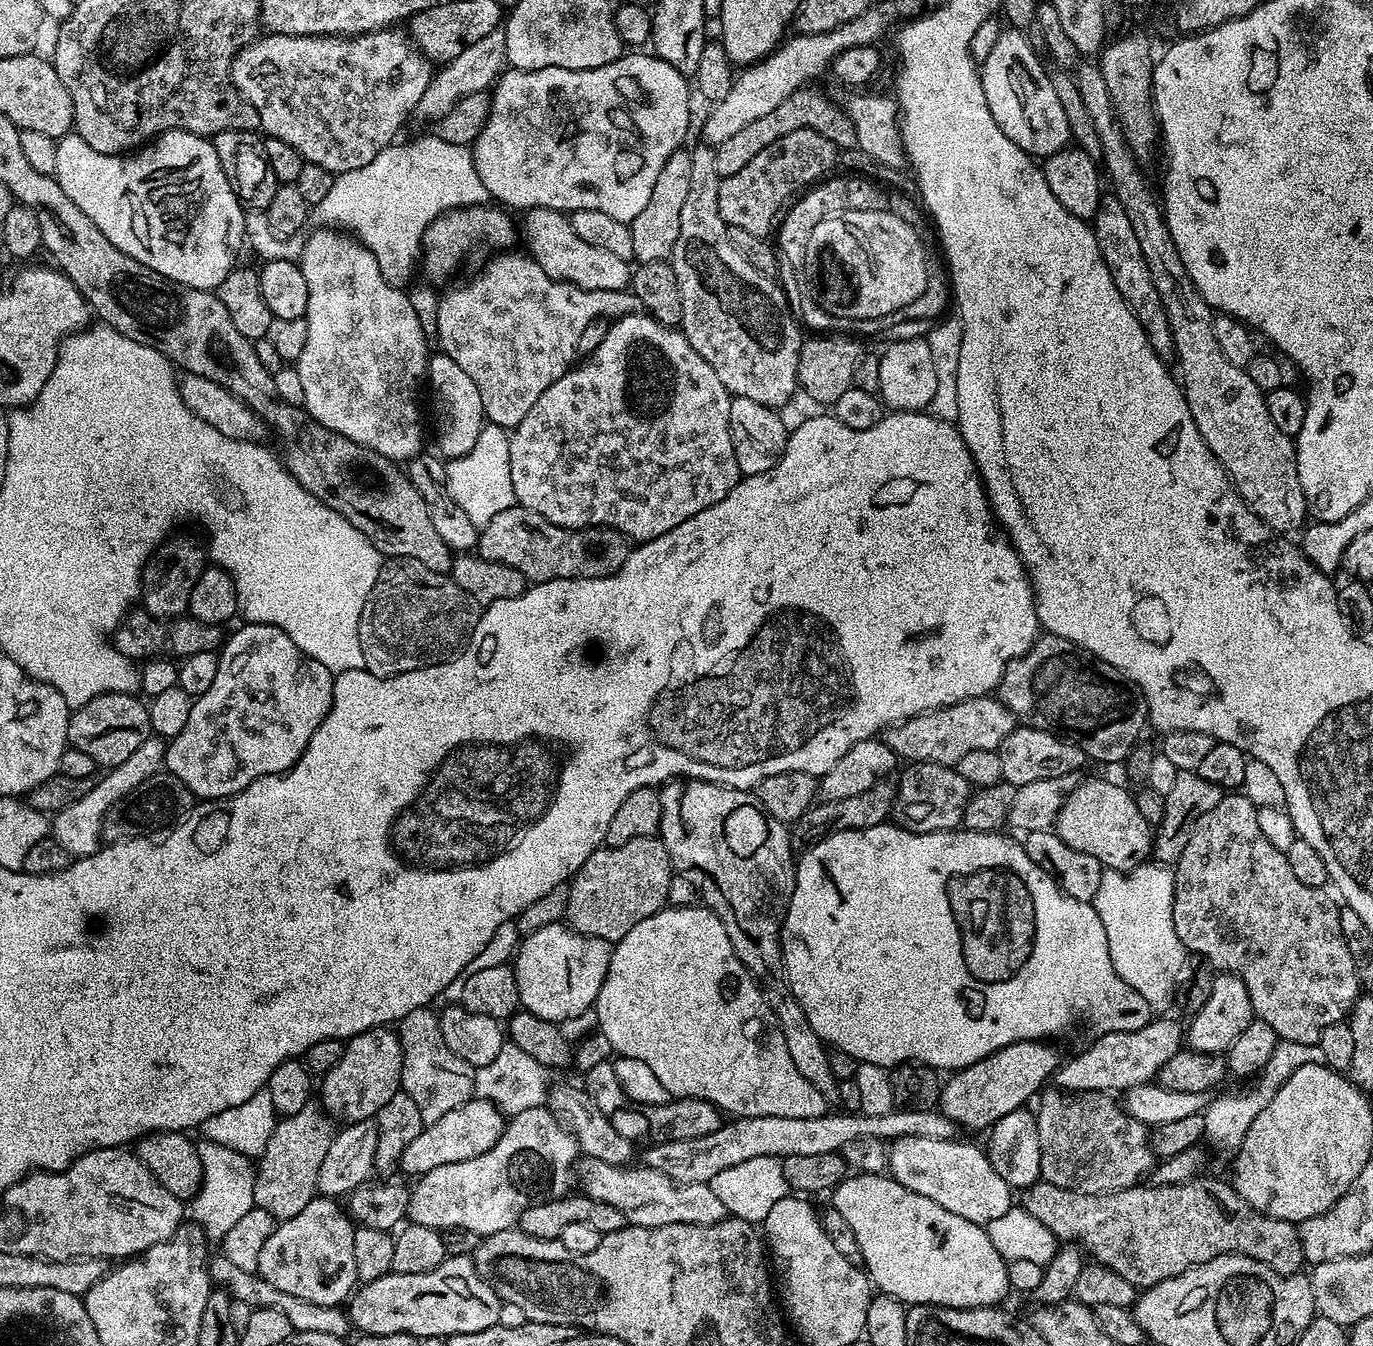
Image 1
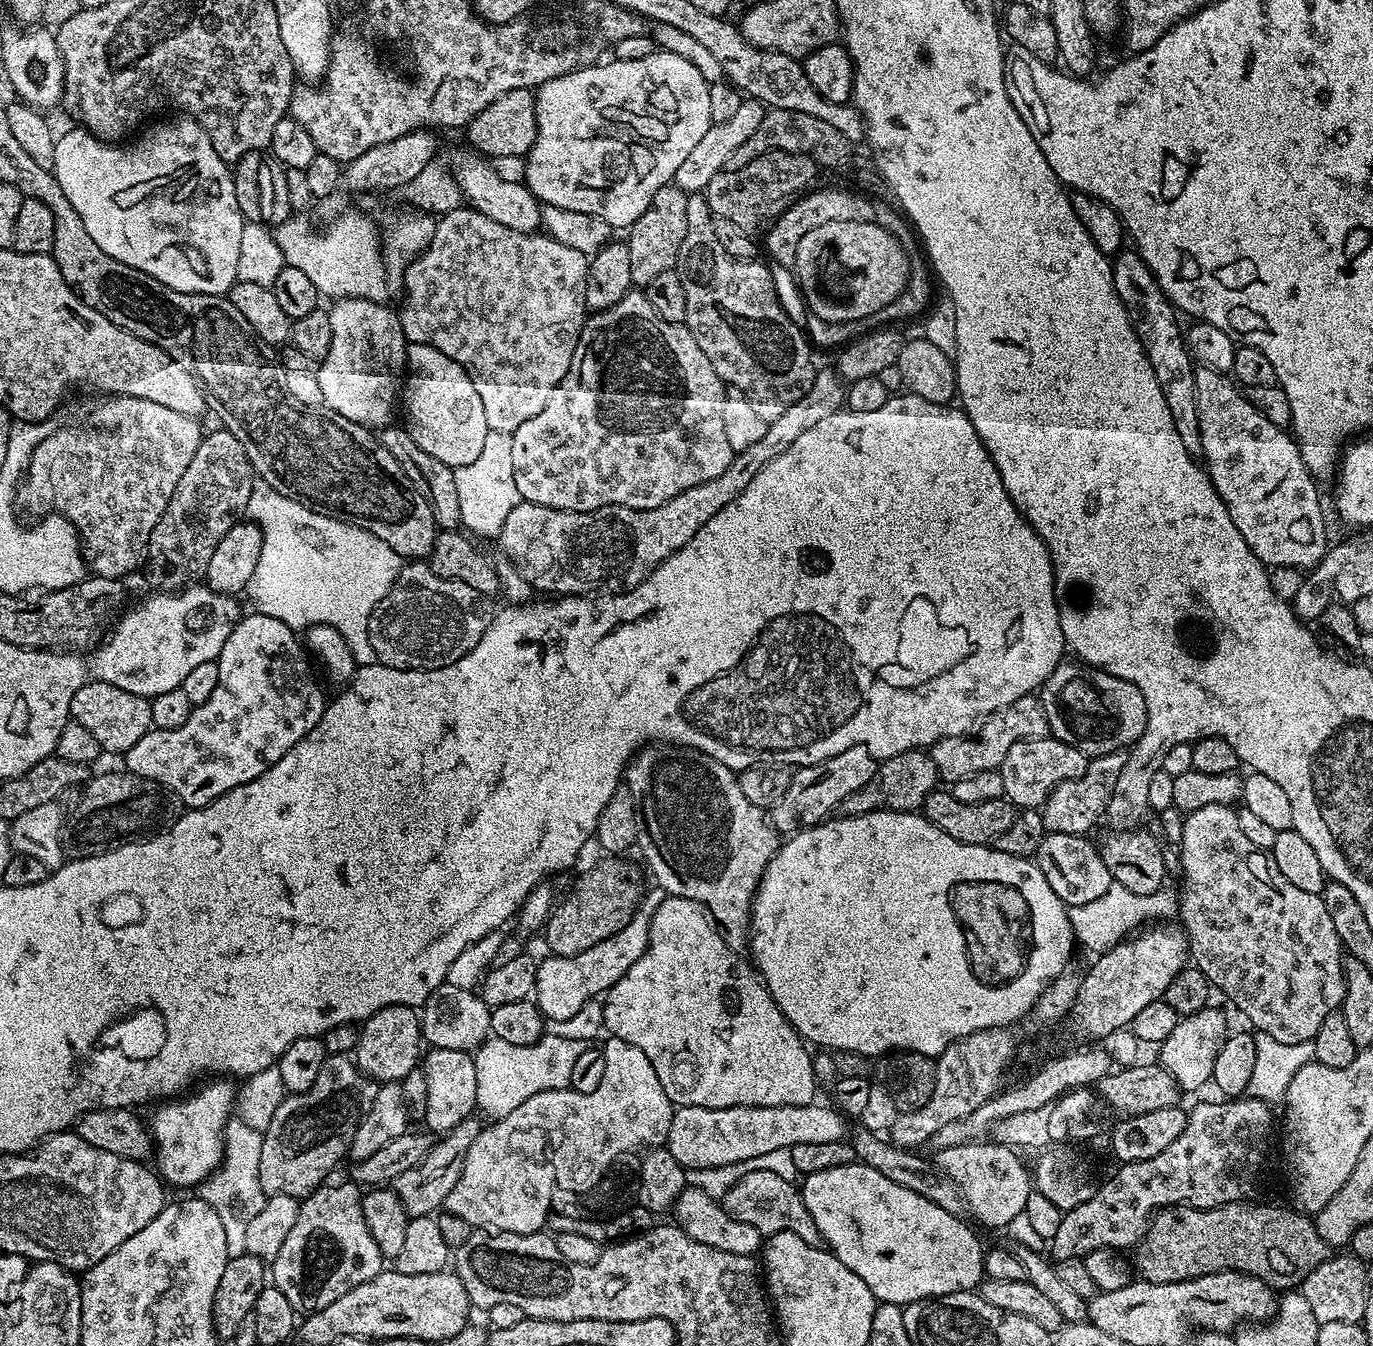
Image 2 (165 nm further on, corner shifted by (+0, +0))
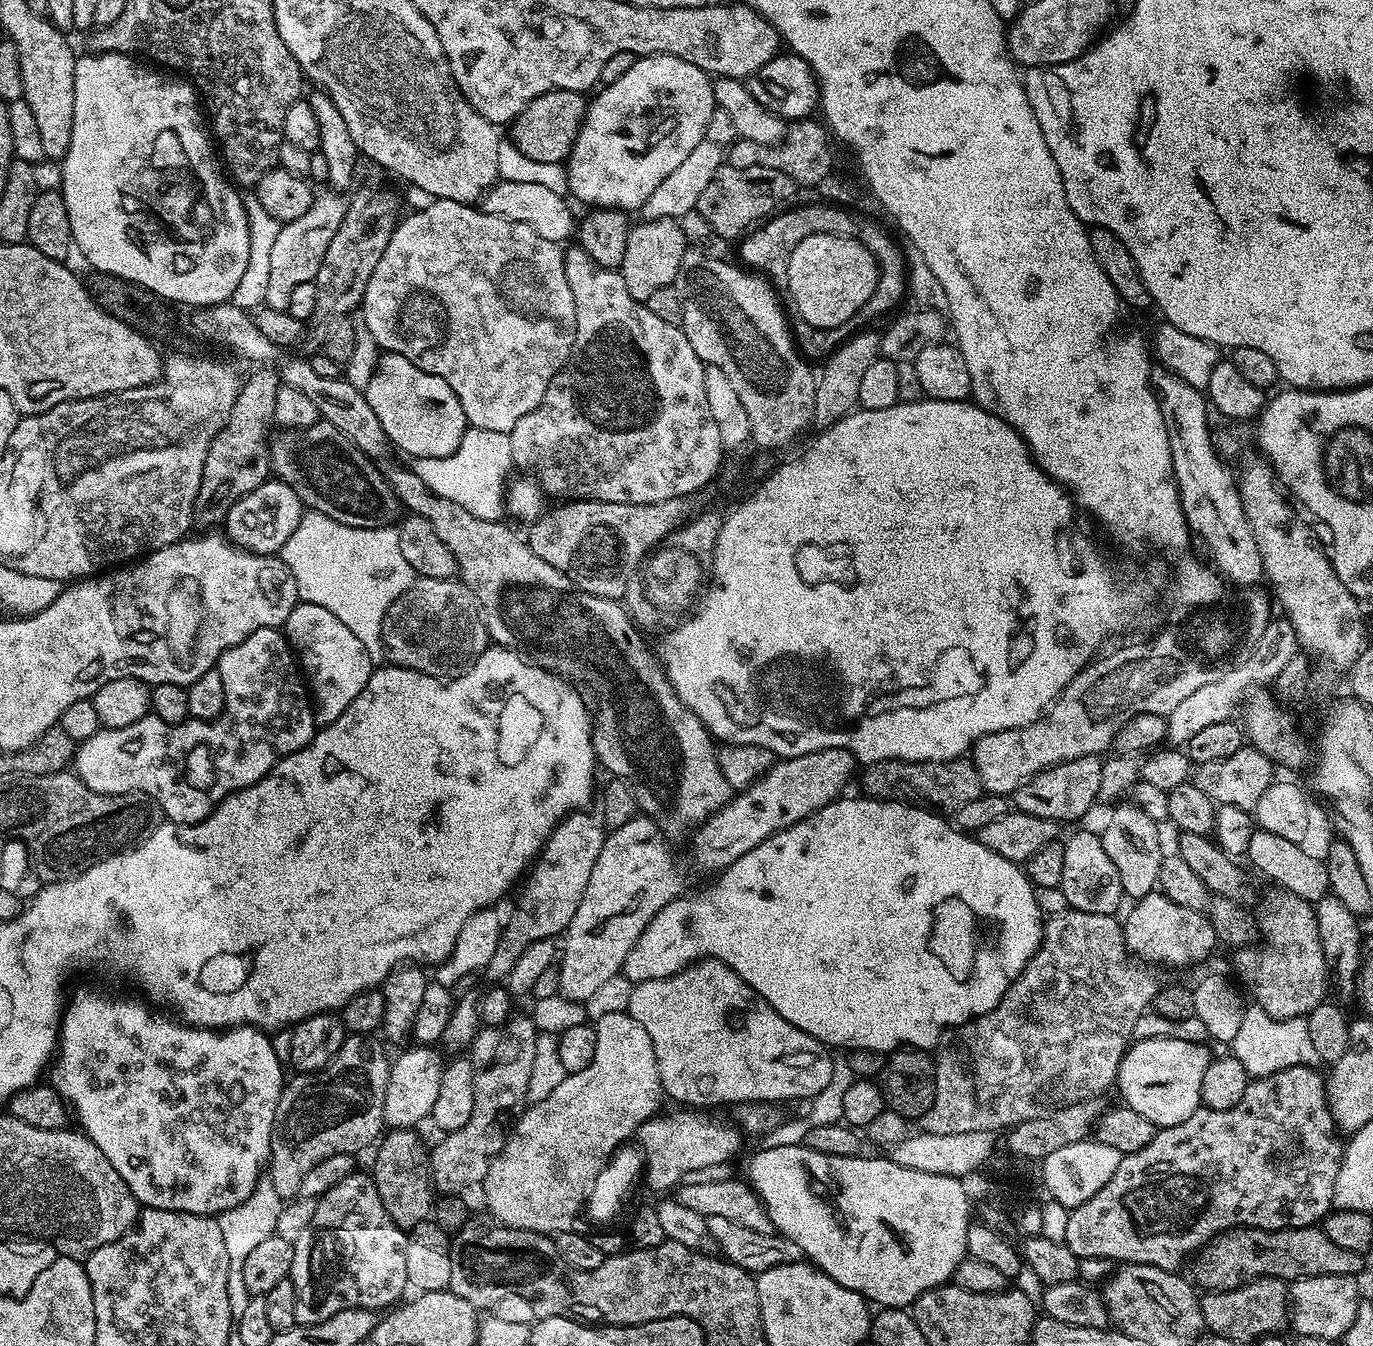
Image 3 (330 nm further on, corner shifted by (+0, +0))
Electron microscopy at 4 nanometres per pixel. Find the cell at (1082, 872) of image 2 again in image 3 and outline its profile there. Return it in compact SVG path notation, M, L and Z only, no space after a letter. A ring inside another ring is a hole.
M1076 832L1069 840L1063 841L1062 878L1059 890L1066 898L1068 908L1090 914L1119 913L1120 900L1125 899L1122 882L1118 878L1118 870L1114 870L1114 862L1110 862L1110 854L1102 846L1099 835L1092 832Z

